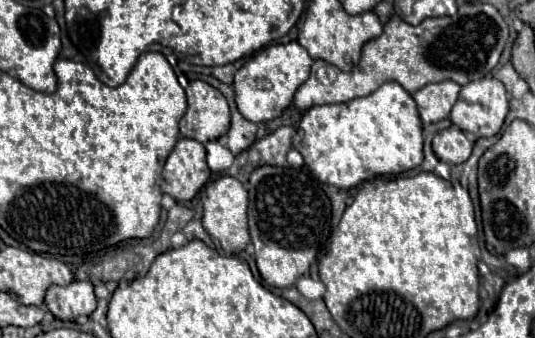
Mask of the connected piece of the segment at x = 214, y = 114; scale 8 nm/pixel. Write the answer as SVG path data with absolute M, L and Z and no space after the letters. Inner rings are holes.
M202 80L190 81L185 89L186 113L180 119L182 137L200 143L214 141L230 127L230 109L226 97Z

